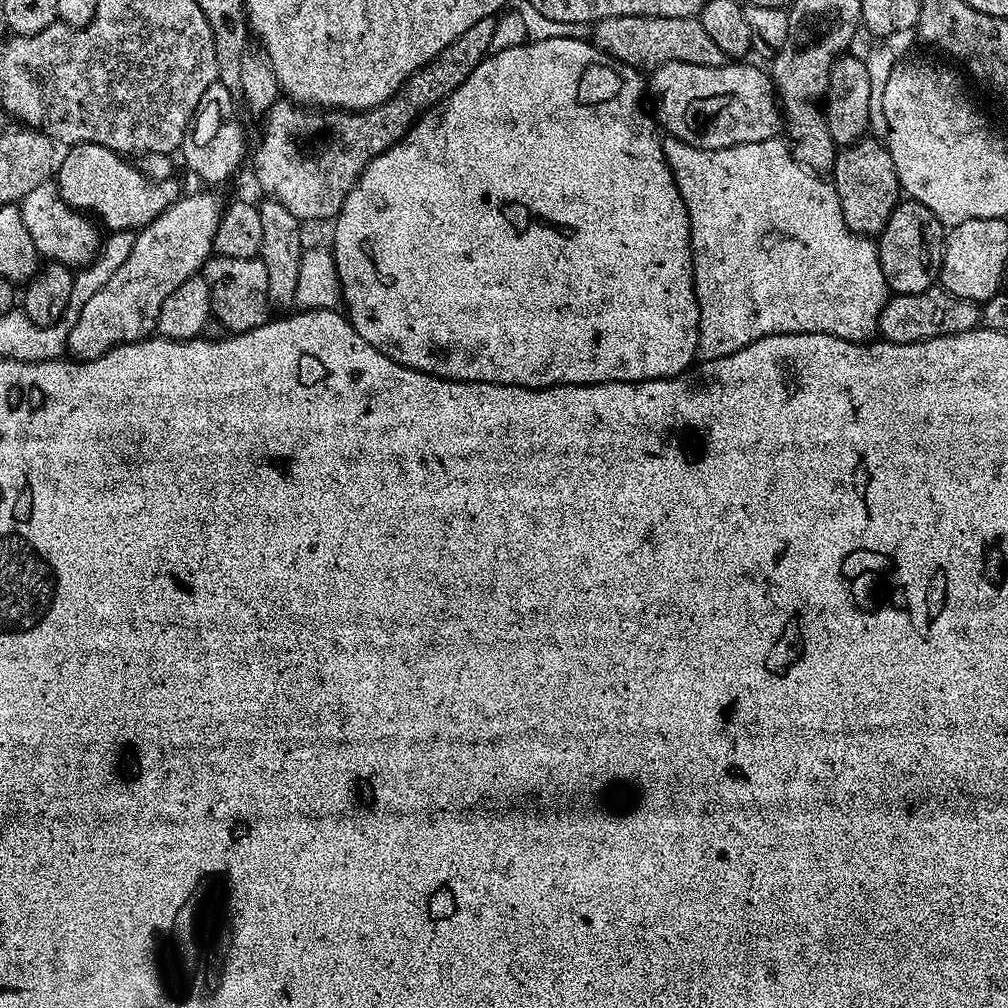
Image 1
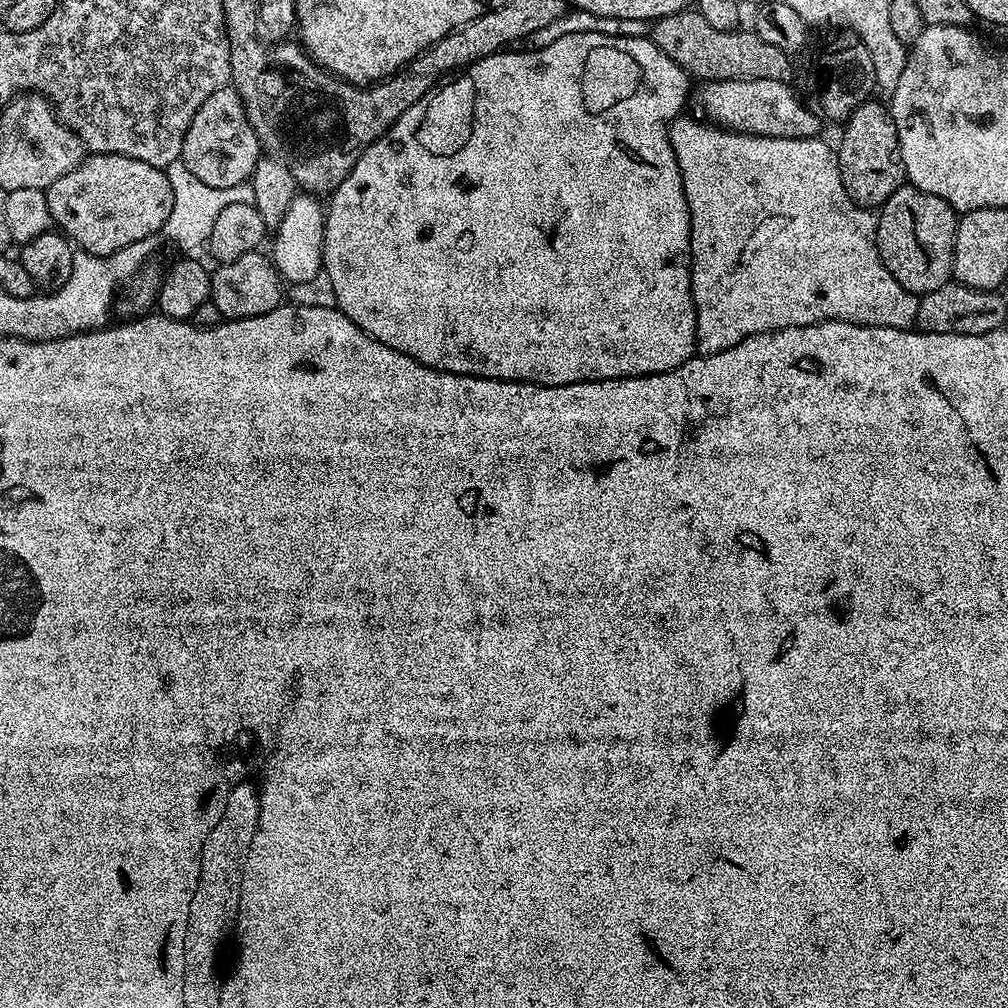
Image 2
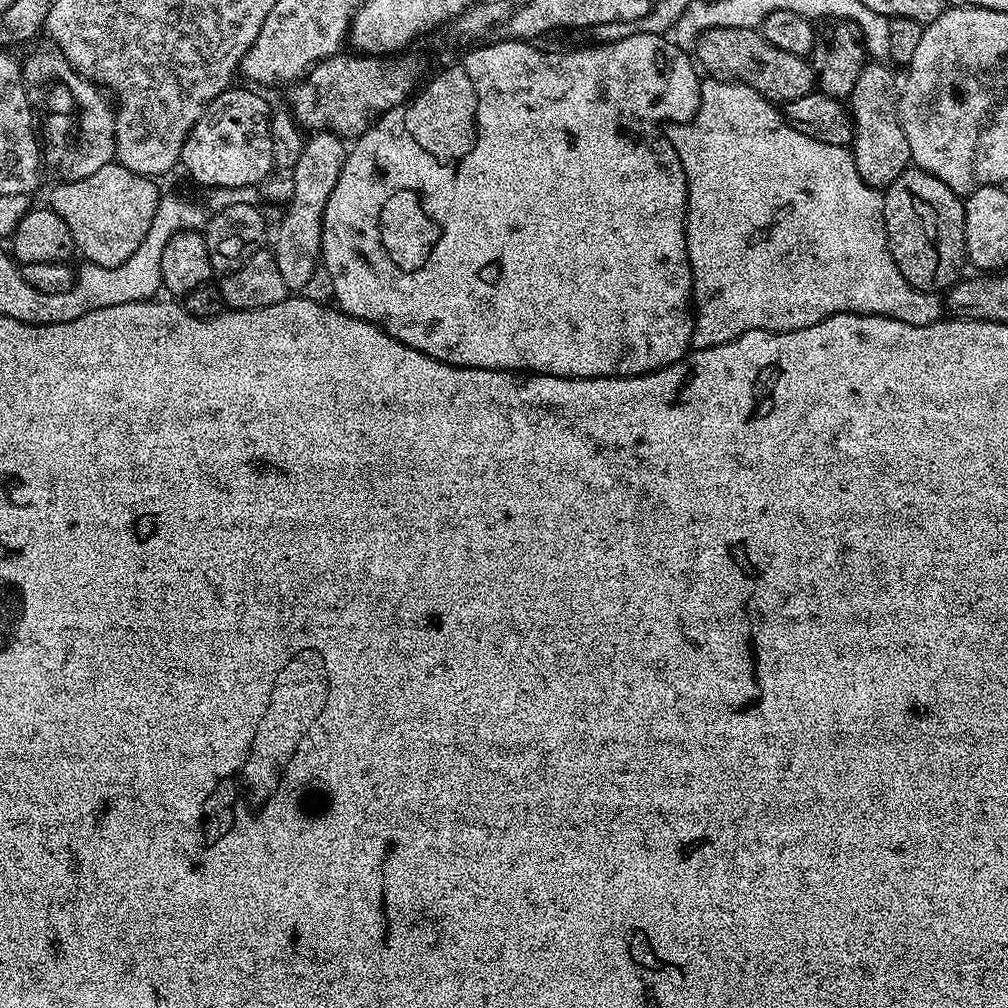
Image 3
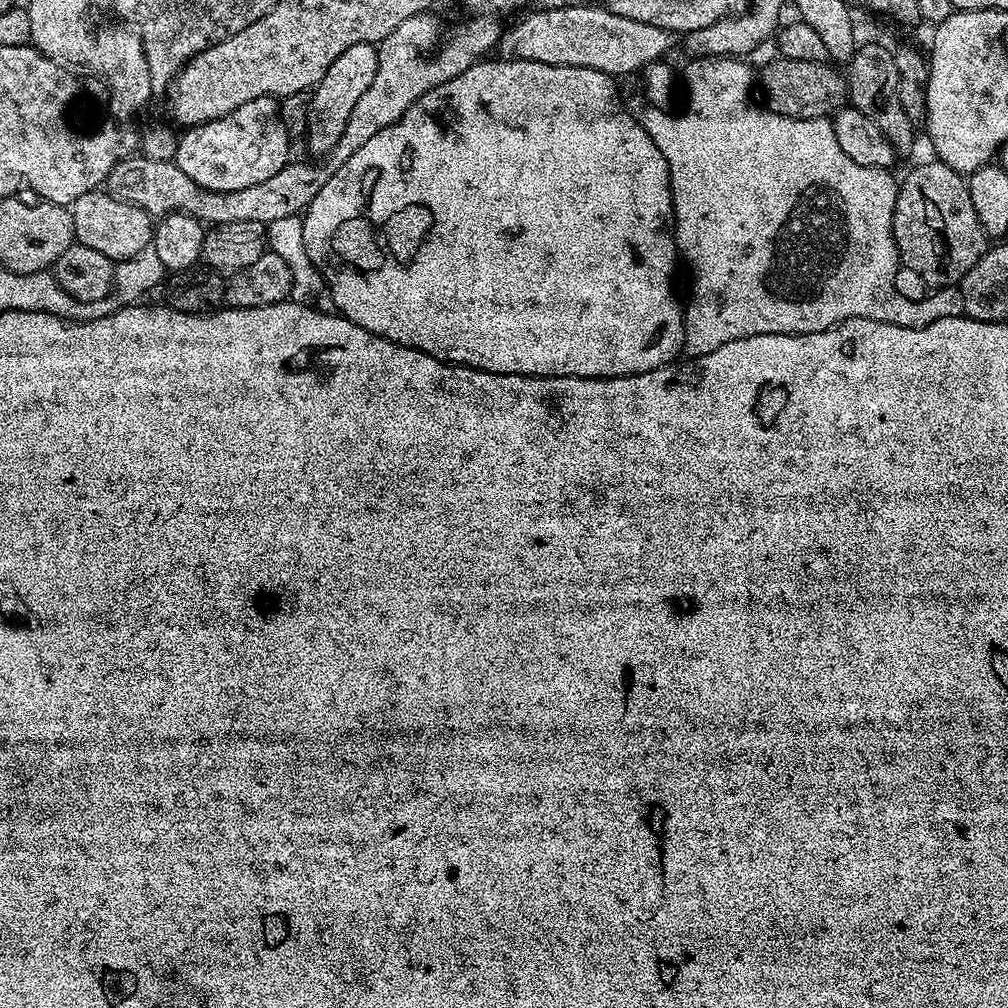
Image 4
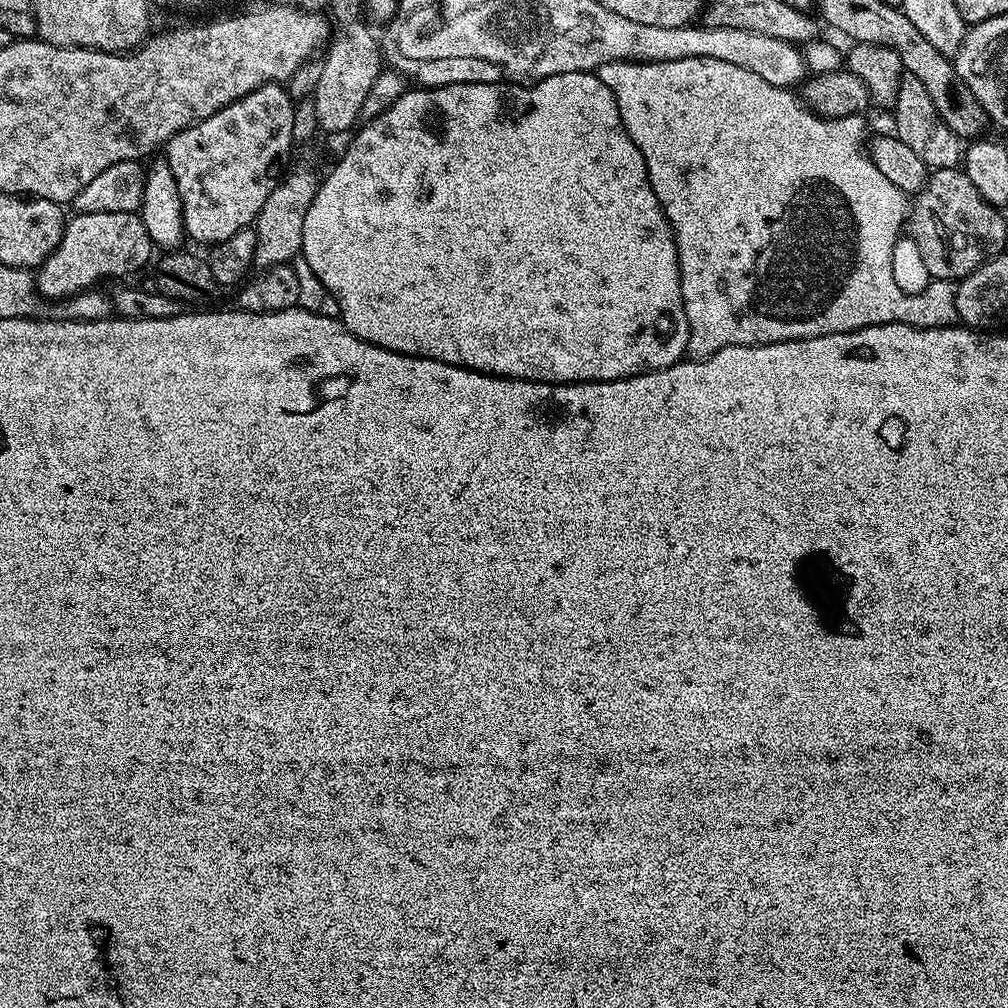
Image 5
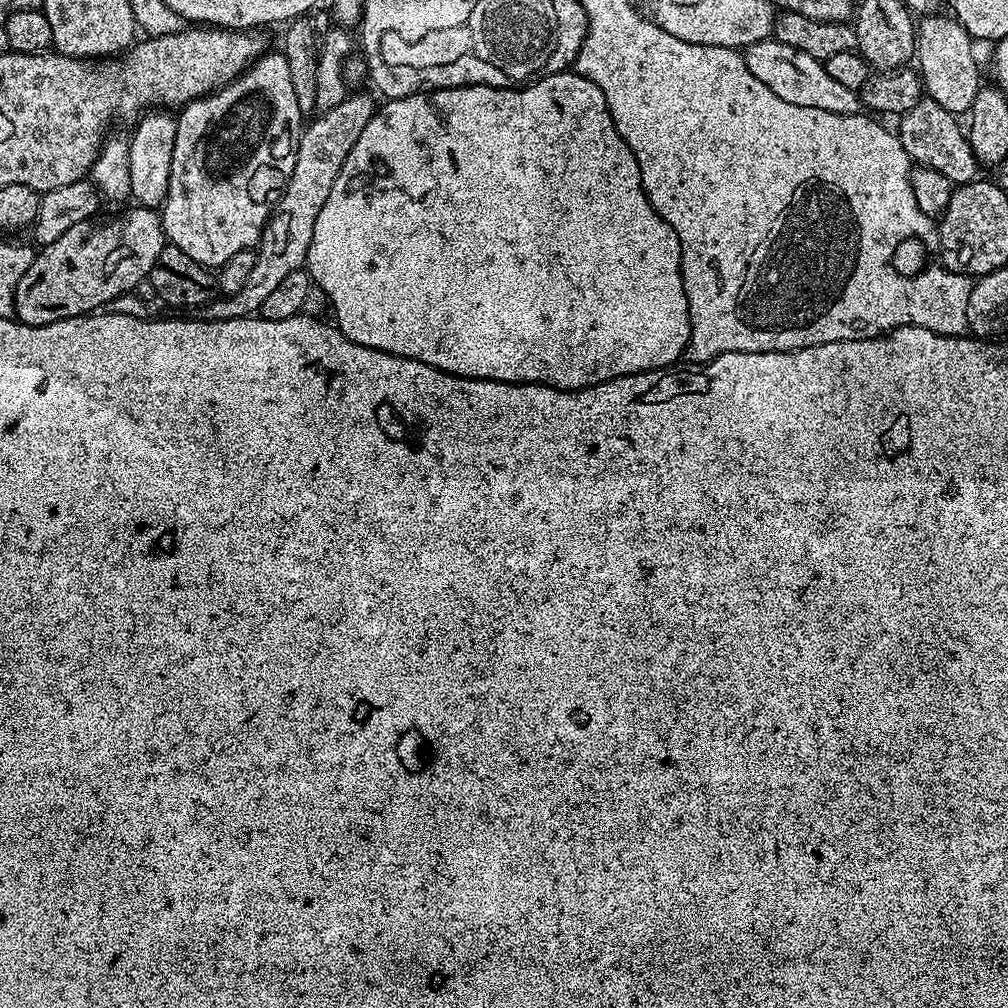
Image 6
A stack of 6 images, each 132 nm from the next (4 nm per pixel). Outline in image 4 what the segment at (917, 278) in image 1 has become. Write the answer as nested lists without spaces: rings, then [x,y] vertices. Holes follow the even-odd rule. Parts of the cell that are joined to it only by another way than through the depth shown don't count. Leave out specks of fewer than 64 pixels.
[[[932,158],[929,159],[929,164],[920,164],[917,168],[912,168],[905,174],[904,180],[899,181],[896,189],[896,205],[894,206],[894,218],[892,219],[892,233],[894,234],[894,242],[896,248],[900,251],[900,262],[905,269],[909,268],[912,272],[917,272],[922,279],[928,284],[944,284],[943,286],[956,286],[959,285],[962,277],[970,270],[970,266],[974,266],[984,257],[985,252],[990,247],[990,237],[985,232],[982,222],[978,222],[978,213],[974,210],[974,202],[970,202],[970,190],[968,189],[968,181],[961,173],[956,172],[950,166],[941,164],[939,160]]]

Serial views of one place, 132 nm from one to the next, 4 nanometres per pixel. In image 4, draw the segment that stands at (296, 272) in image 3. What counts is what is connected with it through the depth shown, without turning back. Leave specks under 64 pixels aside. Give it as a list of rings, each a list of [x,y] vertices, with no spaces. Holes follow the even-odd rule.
[[[358,43],[350,46],[345,53],[330,64],[330,69],[316,84],[309,95],[307,108],[307,130],[304,135],[307,151],[316,158],[322,158],[333,149],[342,136],[349,121],[350,112],[354,110],[359,95],[370,86],[377,70],[377,47],[373,44]]]

